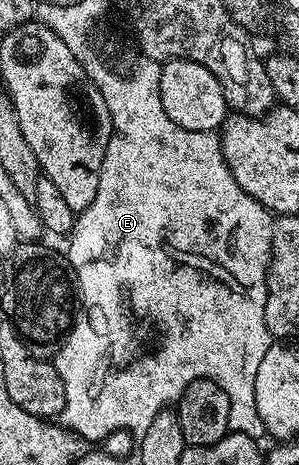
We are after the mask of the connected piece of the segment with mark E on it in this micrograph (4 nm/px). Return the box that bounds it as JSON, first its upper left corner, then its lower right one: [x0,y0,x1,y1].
[54,58,274,441]

